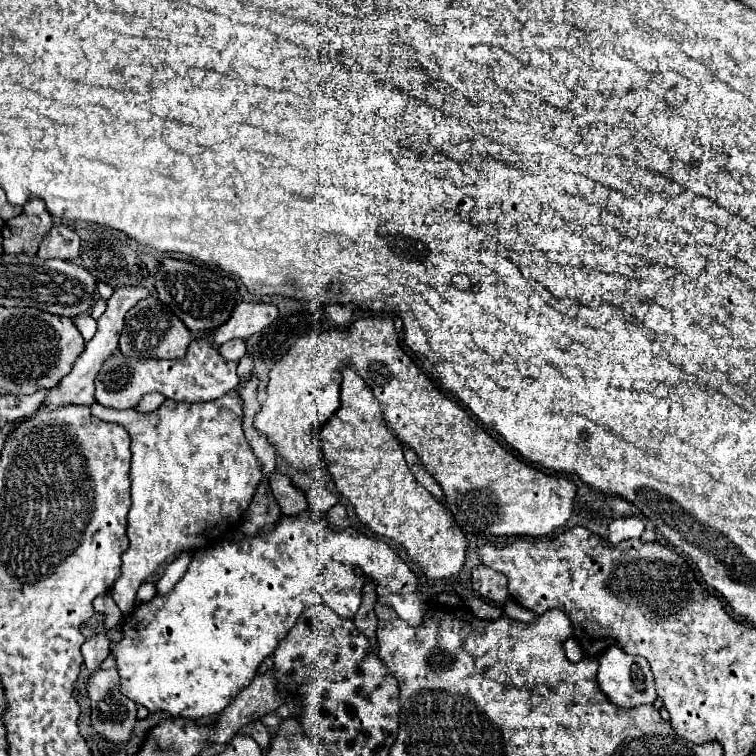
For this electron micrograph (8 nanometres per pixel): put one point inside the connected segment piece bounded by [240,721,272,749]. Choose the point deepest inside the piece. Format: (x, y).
(258, 731)

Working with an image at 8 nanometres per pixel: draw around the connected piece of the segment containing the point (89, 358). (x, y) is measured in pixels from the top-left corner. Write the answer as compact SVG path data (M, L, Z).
M122 287L116 289L114 295L108 299L108 307L104 311L104 315L98 319L98 330L94 337L85 343L82 355L76 359L74 369L70 371L70 375L66 375L58 387L54 387L44 405L48 405L50 409L58 407L58 405L66 405L66 403L80 403L80 405L92 405L94 403L94 379L102 367L102 363L114 353L118 348L119 338L124 327L124 315L128 313L128 309L132 309L140 299L142 291L136 287Z

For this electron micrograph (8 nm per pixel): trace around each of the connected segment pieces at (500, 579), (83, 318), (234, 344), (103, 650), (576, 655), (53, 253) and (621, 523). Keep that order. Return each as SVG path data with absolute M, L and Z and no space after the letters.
M478 565L472 571L472 587L482 595L488 597L500 605L504 605L510 599L508 593L508 577L488 569L486 565Z
M80 315L76 319L76 327L82 333L82 337L88 341L90 339L90 329L96 329L96 321L90 315Z
M234 339L234 341L228 341L228 343L220 345L218 351L220 351L220 355L222 355L226 361L238 363L238 361L244 357L246 347L244 347L244 341L242 341L242 339Z
M94 635L82 645L84 664L92 673L100 669L100 664L109 655L109 645L106 635Z
M574 639L564 641L564 651L566 651L566 657L568 657L570 661L582 661L582 659L584 659L584 653L582 653L580 645L578 645Z
M54 225L46 239L42 239L38 257L42 259L68 259L80 257L80 237L68 225Z
M622 517L622 519L612 519L610 521L610 535L608 539L612 543L620 543L622 539L630 537L640 537L644 531L644 521L640 517Z

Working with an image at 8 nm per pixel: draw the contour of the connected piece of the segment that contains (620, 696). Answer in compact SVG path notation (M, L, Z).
M618 645L608 647L600 657L598 657L598 685L606 693L606 697L622 707L634 707L634 705L646 705L654 703L656 699L656 689L654 689L654 677L650 673L648 661L644 657L628 655L624 653Z

